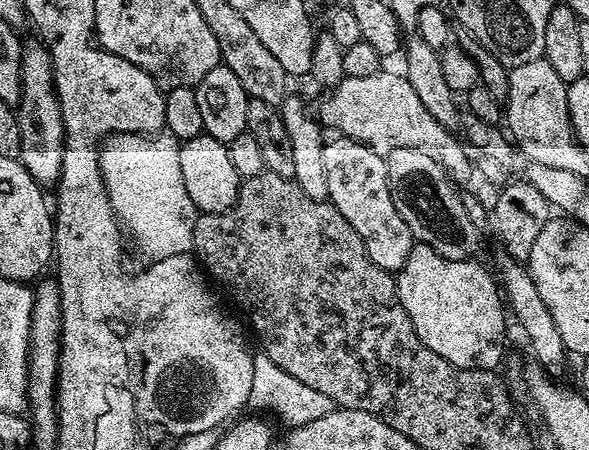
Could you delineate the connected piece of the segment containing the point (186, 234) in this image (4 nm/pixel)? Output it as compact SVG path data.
M167 132L110 134L98 149L108 199L130 242L132 237L148 260L189 253L198 211L194 200L186 196L186 184L182 184L178 139Z

